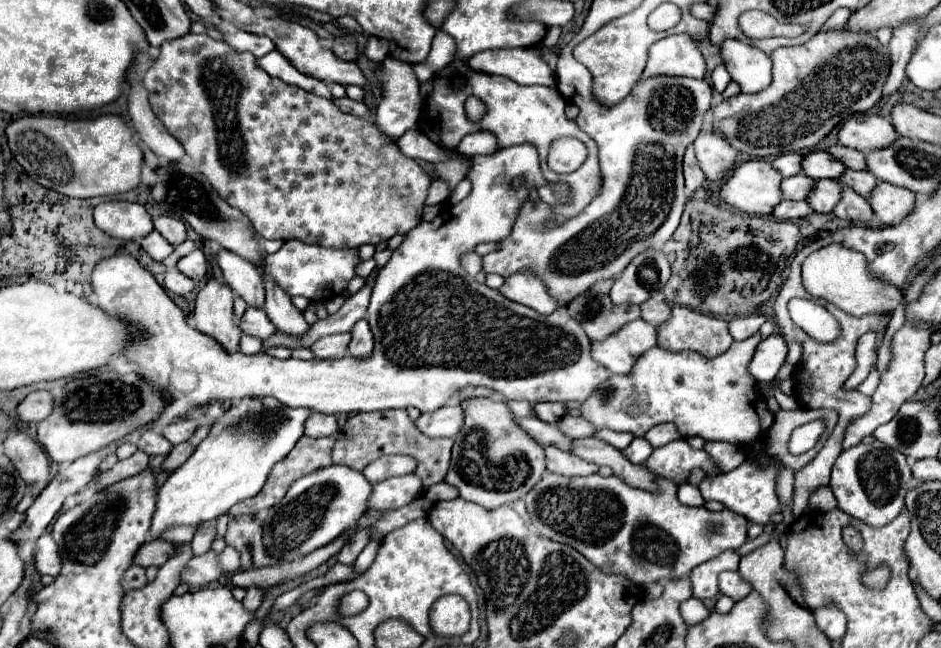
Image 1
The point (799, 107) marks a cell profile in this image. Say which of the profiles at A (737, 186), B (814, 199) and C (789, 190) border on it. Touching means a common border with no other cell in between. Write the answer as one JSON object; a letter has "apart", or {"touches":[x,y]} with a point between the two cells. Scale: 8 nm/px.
{"A":{"touches":[758,157]},"B":"apart","C":"apart"}

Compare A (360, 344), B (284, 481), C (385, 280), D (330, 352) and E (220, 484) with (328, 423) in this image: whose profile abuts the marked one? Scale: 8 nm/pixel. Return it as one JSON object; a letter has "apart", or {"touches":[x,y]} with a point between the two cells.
{"A":"apart","B":{"touches":[319,437]},"C":{"touches":[326,413]},"D":"apart","E":{"touches":[305,421]}}

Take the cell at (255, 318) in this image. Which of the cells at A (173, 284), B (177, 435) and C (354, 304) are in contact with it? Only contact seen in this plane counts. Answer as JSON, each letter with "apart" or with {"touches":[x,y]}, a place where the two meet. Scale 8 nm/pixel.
{"A":"apart","B":"apart","C":{"touches":[270,336]}}

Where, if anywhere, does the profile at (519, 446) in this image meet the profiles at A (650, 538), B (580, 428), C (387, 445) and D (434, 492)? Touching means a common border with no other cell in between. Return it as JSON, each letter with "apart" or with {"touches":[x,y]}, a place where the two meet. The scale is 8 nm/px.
{"A":{"touches":[533,486]},"B":"apart","C":{"touches":[450,459]},"D":{"touches":[451,486]}}

